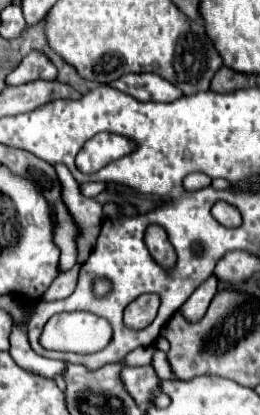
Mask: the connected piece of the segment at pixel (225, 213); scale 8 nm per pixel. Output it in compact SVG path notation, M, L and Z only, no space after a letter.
M218 200L214 206L212 206L212 216L226 228L236 228L242 224L242 216L240 216L240 210L228 202L222 202Z

